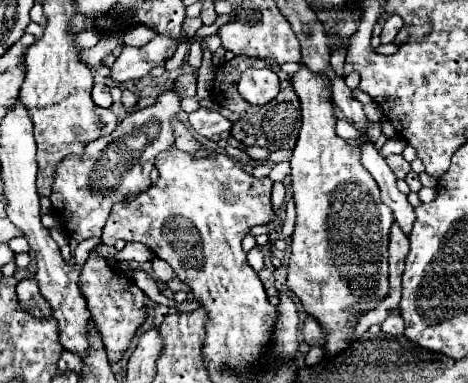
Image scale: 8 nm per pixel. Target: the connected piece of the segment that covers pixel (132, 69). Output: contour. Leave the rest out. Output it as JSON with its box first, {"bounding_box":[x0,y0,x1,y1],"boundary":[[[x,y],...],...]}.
{"bounding_box":[109,36,175,84],"boundary":[[[157,36],[143,48],[125,46],[121,56],[111,66],[109,78],[115,84],[125,84],[125,82],[143,78],[149,74],[151,68],[163,66],[167,62],[167,58],[165,58],[167,50],[173,46],[175,46],[175,40],[167,38],[167,36]]]}

